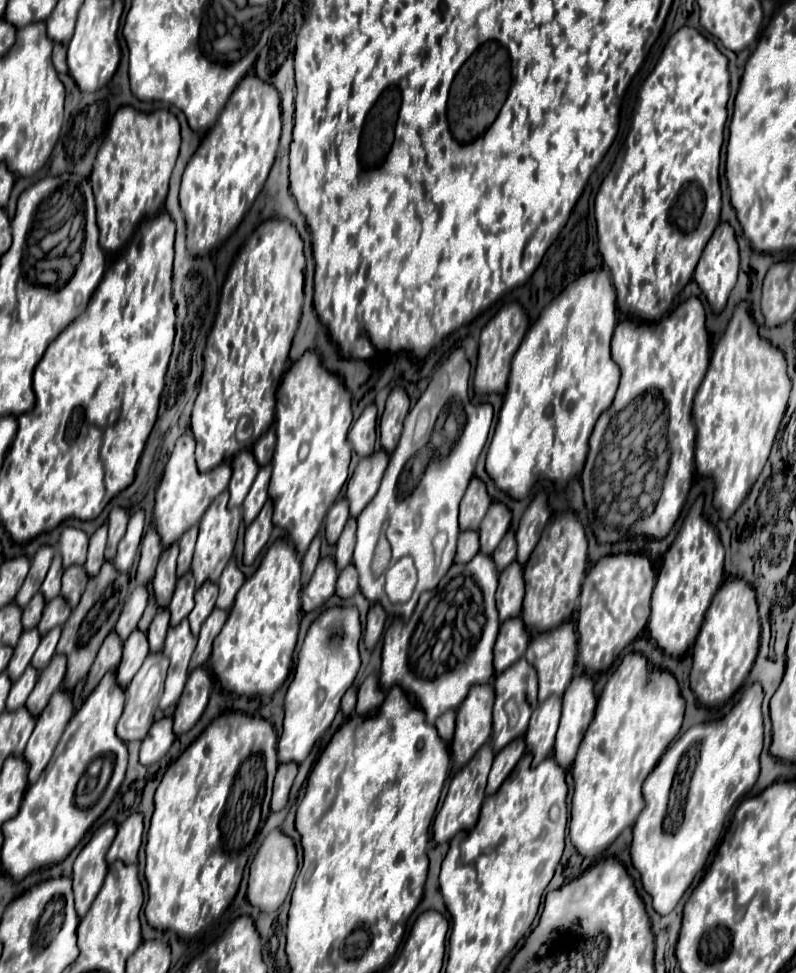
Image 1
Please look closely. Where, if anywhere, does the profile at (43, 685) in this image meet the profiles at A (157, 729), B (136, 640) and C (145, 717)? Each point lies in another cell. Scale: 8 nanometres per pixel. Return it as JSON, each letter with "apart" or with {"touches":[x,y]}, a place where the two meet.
{"A":"apart","B":"apart","C":"apart"}

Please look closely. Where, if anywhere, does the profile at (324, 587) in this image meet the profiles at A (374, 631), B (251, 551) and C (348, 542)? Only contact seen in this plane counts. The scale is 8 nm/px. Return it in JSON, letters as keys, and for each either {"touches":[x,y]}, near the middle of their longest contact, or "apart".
{"A":"apart","B":"apart","C":{"touches":[335,563]}}

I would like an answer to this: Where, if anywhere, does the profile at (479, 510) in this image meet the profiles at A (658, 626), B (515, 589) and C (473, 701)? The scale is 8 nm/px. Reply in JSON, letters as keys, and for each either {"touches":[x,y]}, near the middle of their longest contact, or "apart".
{"A":"apart","B":"apart","C":"apart"}

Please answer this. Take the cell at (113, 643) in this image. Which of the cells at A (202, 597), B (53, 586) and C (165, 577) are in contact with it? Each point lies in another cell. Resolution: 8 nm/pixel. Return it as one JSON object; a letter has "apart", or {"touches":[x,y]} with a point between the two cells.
{"A":"apart","B":"apart","C":"apart"}

